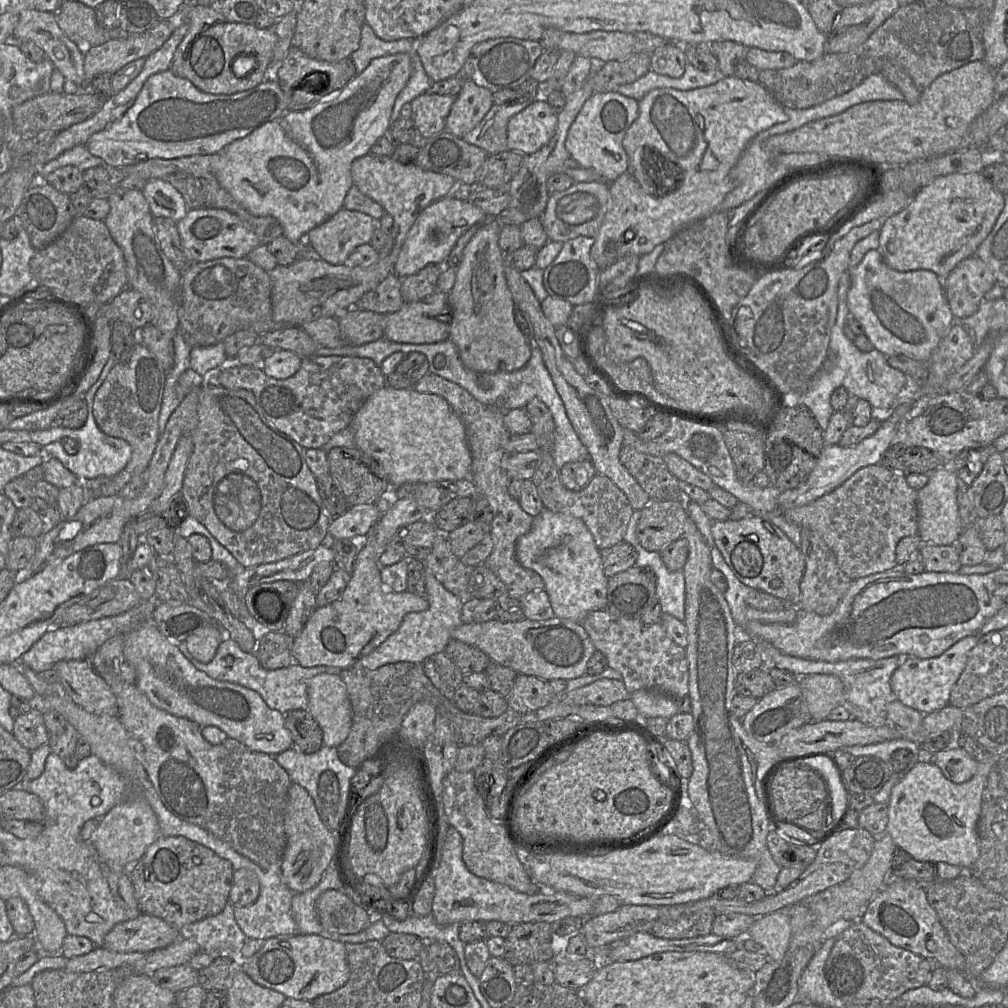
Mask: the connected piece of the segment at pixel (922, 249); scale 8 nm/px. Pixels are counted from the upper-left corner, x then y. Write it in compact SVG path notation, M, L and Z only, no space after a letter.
M953 173L920 188L909 205L890 217L880 230L879 252L892 269L929 270L944 280L964 259L974 256L993 229L1005 195L980 173Z

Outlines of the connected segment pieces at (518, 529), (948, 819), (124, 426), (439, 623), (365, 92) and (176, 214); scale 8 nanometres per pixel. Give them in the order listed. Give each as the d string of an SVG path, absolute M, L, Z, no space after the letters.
M431 372L424 375L413 386L413 389L444 398L464 424L467 444L472 455L469 478L476 486L478 494L487 499L492 511L490 534L493 538L494 547L483 564L502 581L508 595L512 598L520 600L529 592L543 590L544 582L541 576L535 571L521 566L516 558L516 543L520 537L530 531L534 518L527 514L520 507L518 501L512 498L507 491L509 477L502 468L502 460L509 455L505 451L505 442L511 435L504 424L505 412L494 406L479 402L458 384Z
M987 751L984 760L978 762L976 774L964 783L948 780L934 762L918 761L892 788L888 801L888 824L886 831L894 844L909 853L914 859L938 862L970 868L980 855L977 822L982 802L985 800L985 789L988 775L997 765L998 756Z
M138 340L129 362L116 363L95 393L93 414L98 427L106 435L128 442L132 455L121 472L108 477L97 488L86 489L88 501L93 498L118 495L133 476L146 470L160 437L158 418L165 386L165 374L166 372L154 355Z
M423 562L423 563L424 563L424 567L425 567L425 596L423 598L427 599L427 601L429 603L429 608L425 611L410 612L410 613L406 614L406 616L404 617L404 619L402 621L401 626L396 630L396 632L394 632L392 635L390 635L381 645L379 645L376 649L374 649L370 654L361 658L354 666L362 666L362 667L367 668L367 669L377 669L383 665L390 664L390 663L397 663L397 662L413 662L413 663L421 663L422 664L426 658L428 658L434 654L445 651L449 641L452 639L451 638L452 630L462 624L461 615L462 615L463 603L456 595L454 595L449 590L447 590L437 580L437 578L434 576L432 571L427 566L425 566L425 562Z
M397 53L376 58L370 62L368 67L358 73L341 91L332 98L319 102L303 111L287 112L281 117L267 122L254 130L248 136L234 141L218 153L216 164L216 177L223 189L225 189L234 200L254 216L271 216L278 220L283 228L283 234L291 243L297 245L306 240L307 233L322 224L340 209L344 207L345 197L353 185L351 167L353 162L370 153L371 147L383 136L386 136L391 124L391 114L395 100L406 86L412 72L411 58L409 54Z
M148 180L141 192L153 218L168 218L177 223L189 210L182 195L166 181Z

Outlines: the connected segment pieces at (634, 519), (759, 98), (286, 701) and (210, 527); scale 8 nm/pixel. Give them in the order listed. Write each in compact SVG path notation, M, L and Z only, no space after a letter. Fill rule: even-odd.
M634 510L623 541L629 543L637 553L635 565L650 569L655 575L655 597L662 613L670 614L680 621L685 619L685 579L683 570L669 571L659 552L645 550L636 536L640 511Z
M735 75L723 77L717 83L696 88L692 90L677 90L673 88L658 88L647 93L643 98L639 100L639 113L637 118L631 124L627 130L622 146L626 151L629 159L627 170L621 174L614 182L610 183L610 203L609 208L605 214L604 220L600 227L595 242L591 248L590 254L592 259L596 262L600 270L614 264L621 258L628 255L643 256L650 253L657 245L668 242L677 232L682 228L704 219L709 215L717 211L718 206L721 204L725 196L731 191L730 170L738 162L747 146L759 133L767 130L775 124L783 123L788 120L788 116L785 113L785 108L779 104L775 98L767 91L767 89L759 82L744 81L739 79ZM637 148L650 148L650 150L643 150L645 156L651 156L653 163L647 163L647 159L642 160L642 170L649 172L650 170L658 173L663 173L665 177L668 177L668 193L662 196L655 196L645 193L640 184L636 181L633 173L633 157Z
M224 639L222 641L214 659L208 663L202 663L196 660L184 643L178 644L177 647L190 663L198 670L204 672L208 677L218 681L235 683L256 691L270 708L278 710L283 715L292 710L308 709L308 680L323 673L340 675L340 672L344 670L331 666L307 668L299 664L275 670L267 670L261 666L255 654L244 652L237 642L231 639Z
M203 385L197 426L189 433L193 450L179 494L188 512L245 568L277 562L315 549L324 542L331 522L316 482L305 460L305 448L281 433L263 415L252 392Z

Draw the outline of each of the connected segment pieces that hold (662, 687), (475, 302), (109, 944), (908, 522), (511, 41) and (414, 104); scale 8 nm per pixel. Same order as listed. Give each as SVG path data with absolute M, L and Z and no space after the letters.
M606 609L589 613L581 625L591 639L596 650L606 658L608 667L622 674L622 679L629 694L640 689L658 690L675 698L689 695L689 670L685 648L671 640L661 622L645 626L641 620L632 620L617 617L610 614Z
M503 217L487 218L480 224L463 250L462 260L456 268L455 282L448 295L451 308L449 339L456 345L463 365L476 372L511 372L524 367L531 357L532 348L515 321L515 304L504 274L504 254L498 245L503 225Z
M141 912L133 919L117 924L105 936L103 947L119 953L152 952L162 949L181 937L180 932L161 918Z
M874 464L859 469L837 488L815 501L780 512L788 522L816 531L835 554L839 568L854 580L897 567L898 542L918 534L917 496L918 491L908 485L904 474Z
M514 37L486 40L472 48L462 68L462 75L493 93L508 88L518 89L531 77L534 65L543 51L543 44L537 40Z
M425 93L410 102L411 120L423 139L432 138L445 130L454 101L455 96Z

